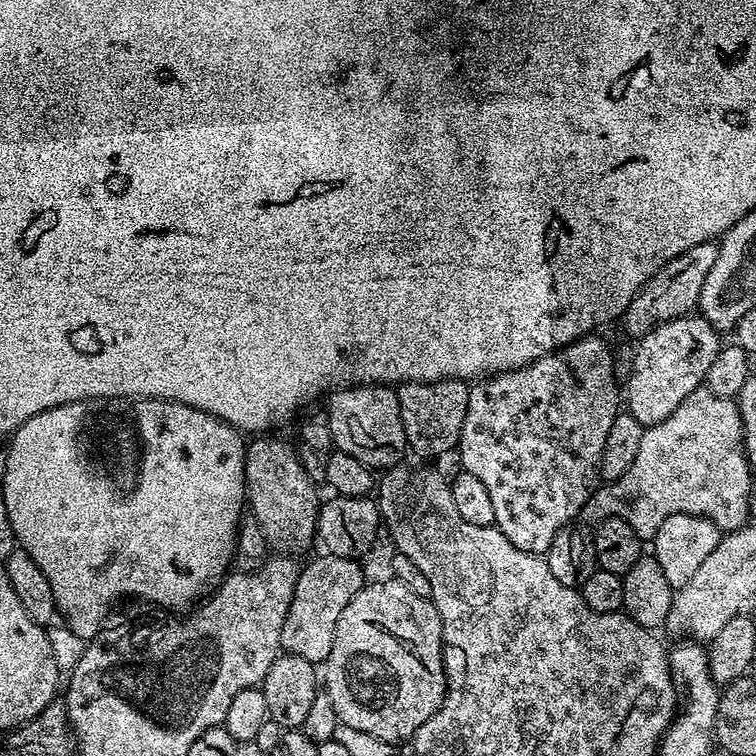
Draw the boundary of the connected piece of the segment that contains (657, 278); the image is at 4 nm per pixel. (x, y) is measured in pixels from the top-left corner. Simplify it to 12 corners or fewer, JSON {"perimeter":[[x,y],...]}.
{"perimeter":[[699,244],[656,272],[624,312],[627,335],[695,313],[718,262]]}

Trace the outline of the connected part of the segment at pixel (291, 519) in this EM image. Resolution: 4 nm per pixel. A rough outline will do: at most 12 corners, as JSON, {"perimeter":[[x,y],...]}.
{"perimeter":[[260,434],[244,450],[250,515],[269,549],[317,539],[321,497],[297,449]]}

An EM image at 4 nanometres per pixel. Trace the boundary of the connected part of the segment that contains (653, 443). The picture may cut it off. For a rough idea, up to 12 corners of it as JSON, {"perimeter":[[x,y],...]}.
{"perimeter":[[701,386],[644,429],[583,519],[651,541],[674,514],[750,520],[737,401]]}

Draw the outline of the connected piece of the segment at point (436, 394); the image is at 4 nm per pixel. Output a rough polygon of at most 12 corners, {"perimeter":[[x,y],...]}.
{"perimeter":[[466,380],[396,388],[413,453],[444,456],[460,442]]}

